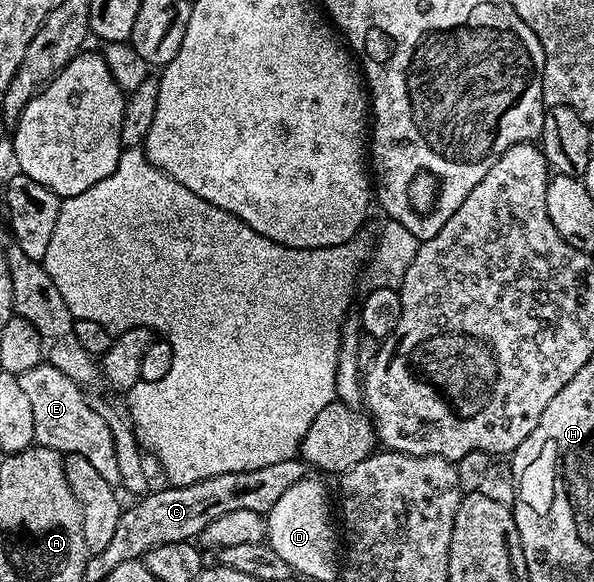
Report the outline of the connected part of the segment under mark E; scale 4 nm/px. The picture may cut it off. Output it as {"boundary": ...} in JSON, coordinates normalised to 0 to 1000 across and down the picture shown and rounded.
{"boundary":[[[69,620],[30,646],[39,674],[57,710],[59,759],[108,782],[136,782],[190,833],[202,830],[199,794],[192,775],[192,751],[172,718],[145,696],[141,672],[111,641],[98,641],[79,620]]]}

